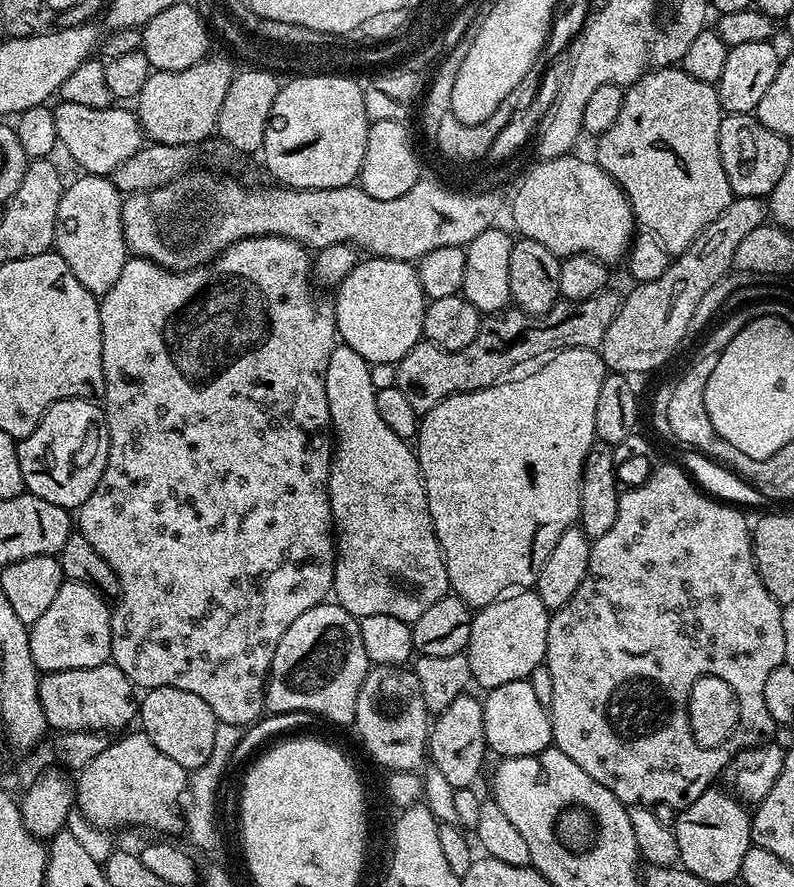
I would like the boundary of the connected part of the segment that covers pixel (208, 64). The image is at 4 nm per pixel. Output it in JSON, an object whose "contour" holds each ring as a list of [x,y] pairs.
{"contour":[[[231,59],[199,60],[186,70],[173,72],[153,71],[146,78],[146,86],[136,96],[134,111],[140,119],[140,127],[149,141],[157,144],[195,144],[203,145],[216,132],[218,114],[222,110],[222,101],[234,75]]]}

